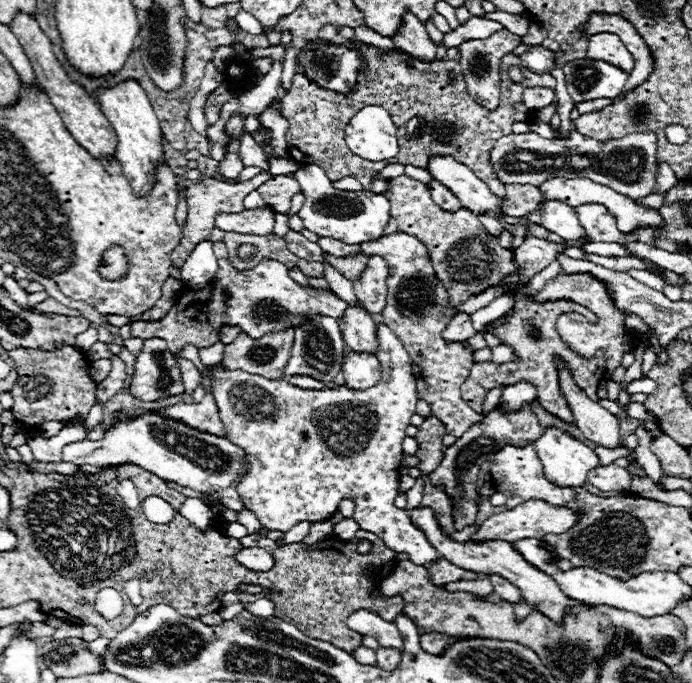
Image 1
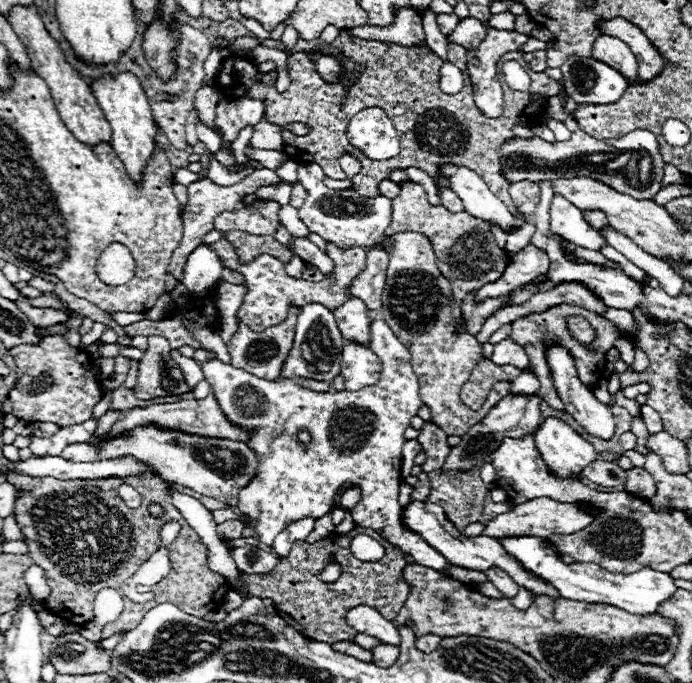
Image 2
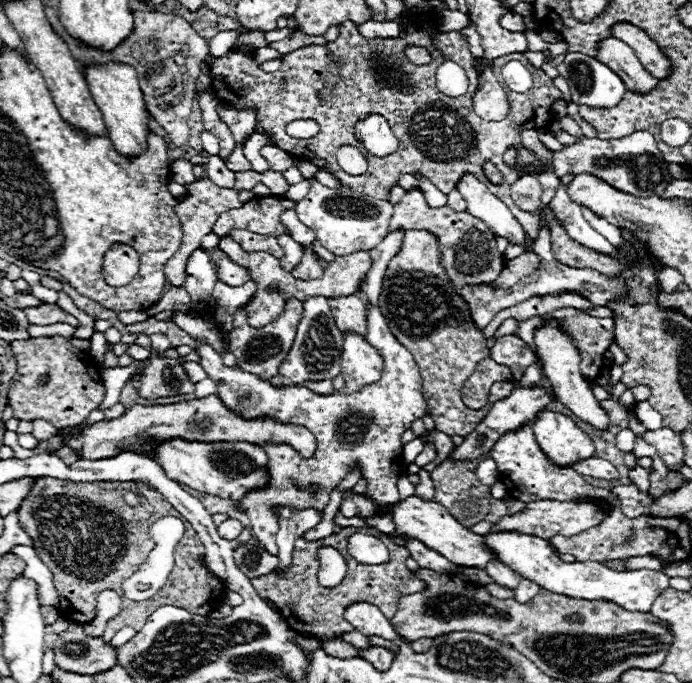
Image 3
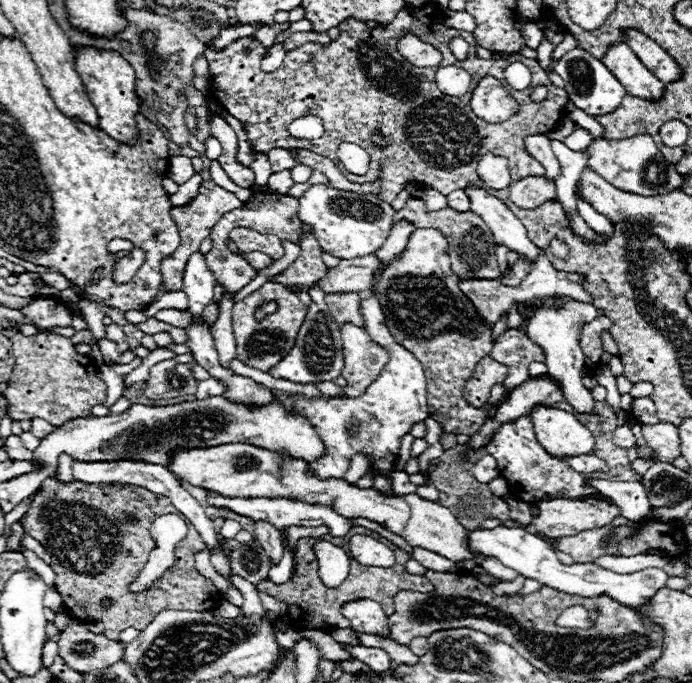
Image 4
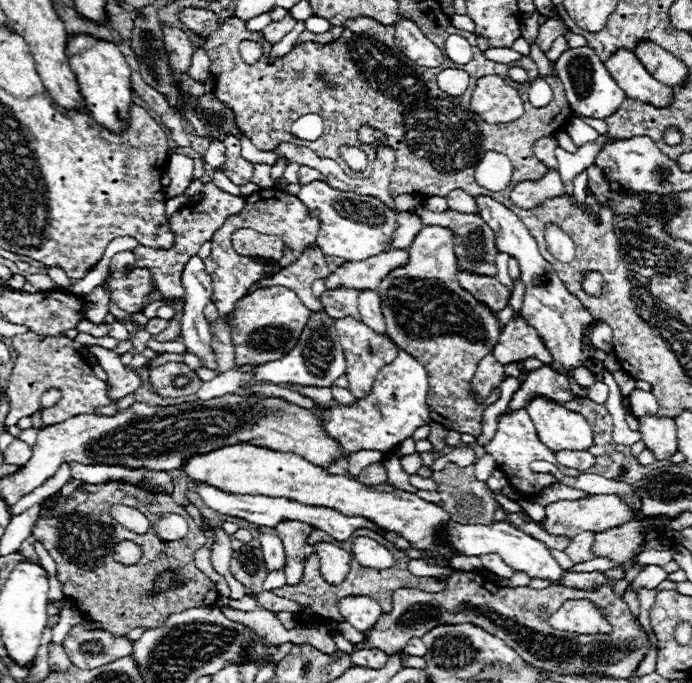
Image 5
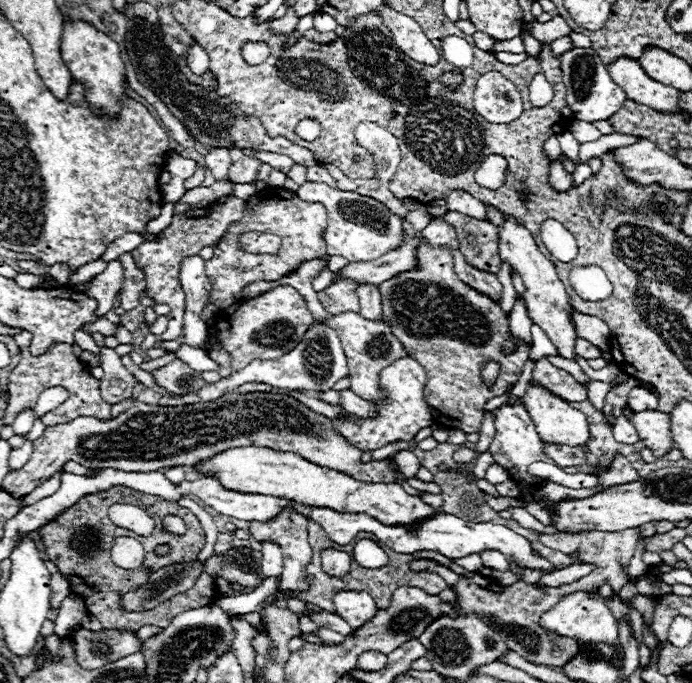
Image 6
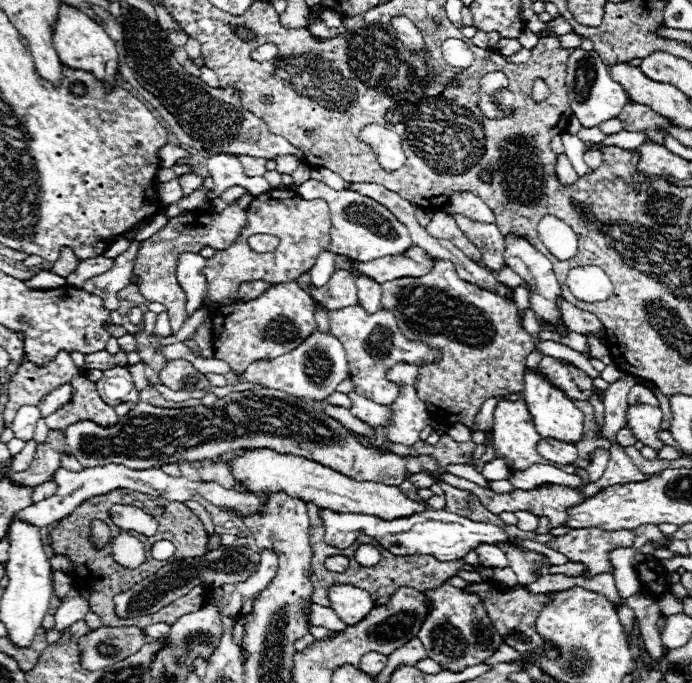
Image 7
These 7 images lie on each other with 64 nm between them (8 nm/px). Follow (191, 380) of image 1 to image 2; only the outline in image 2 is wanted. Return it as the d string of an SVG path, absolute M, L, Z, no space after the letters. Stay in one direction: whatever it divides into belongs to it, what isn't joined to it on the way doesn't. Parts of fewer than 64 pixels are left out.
M172 350L172 358L174 358L176 364L180 366L184 379L191 390L198 384L198 382L204 380L202 368L200 368L200 364L198 364L196 360L192 360L192 358L184 358L178 350Z

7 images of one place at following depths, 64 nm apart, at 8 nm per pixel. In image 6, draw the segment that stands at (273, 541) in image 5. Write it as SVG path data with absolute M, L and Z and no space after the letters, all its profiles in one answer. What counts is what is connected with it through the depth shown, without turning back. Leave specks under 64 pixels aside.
M262 542L262 578L278 576L282 572L282 550L276 542Z

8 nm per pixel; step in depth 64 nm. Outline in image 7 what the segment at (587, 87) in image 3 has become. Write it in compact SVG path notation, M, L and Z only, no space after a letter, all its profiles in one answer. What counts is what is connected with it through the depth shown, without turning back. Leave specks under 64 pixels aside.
M576 48L568 62L566 62L566 86L568 86L568 104L574 112L574 116L584 126L598 126L600 122L606 122L610 118L616 118L624 104L628 102L626 90L610 78L608 66L602 62L602 58L596 52L586 52Z

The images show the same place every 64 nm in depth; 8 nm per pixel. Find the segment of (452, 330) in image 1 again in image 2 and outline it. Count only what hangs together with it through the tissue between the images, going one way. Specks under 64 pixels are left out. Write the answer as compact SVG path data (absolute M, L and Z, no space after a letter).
M468 294L464 300L462 300L462 320L464 320L464 330L468 334L478 334L480 328L482 328L482 316L490 314L494 308L500 306L500 298L488 298L480 304L474 304L472 300L474 294Z

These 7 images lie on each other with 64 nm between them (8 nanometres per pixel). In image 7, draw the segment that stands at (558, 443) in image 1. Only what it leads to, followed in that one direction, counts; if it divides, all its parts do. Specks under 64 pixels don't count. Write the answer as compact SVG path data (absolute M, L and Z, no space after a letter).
M526 372L522 394L524 394L524 402L528 402L528 410L532 414L534 426L542 438L554 438L568 444L580 442L584 434L584 414L558 388L548 384L538 372Z

